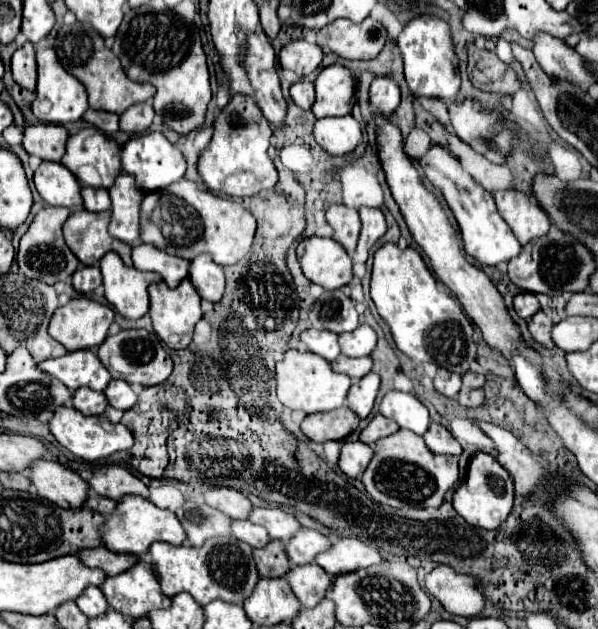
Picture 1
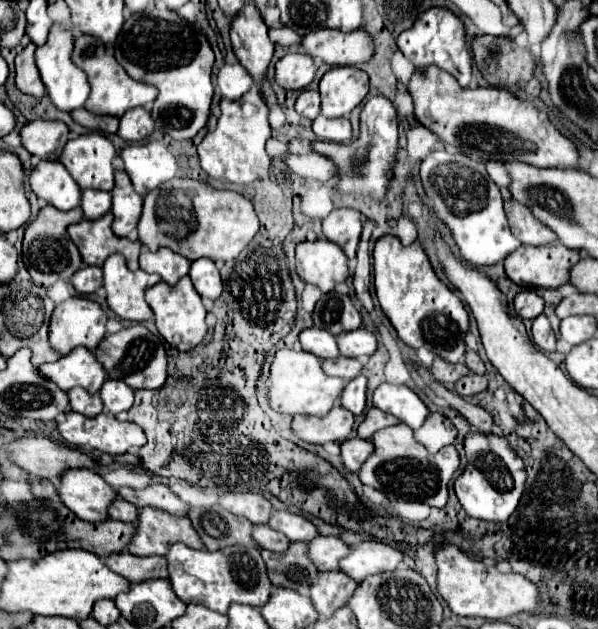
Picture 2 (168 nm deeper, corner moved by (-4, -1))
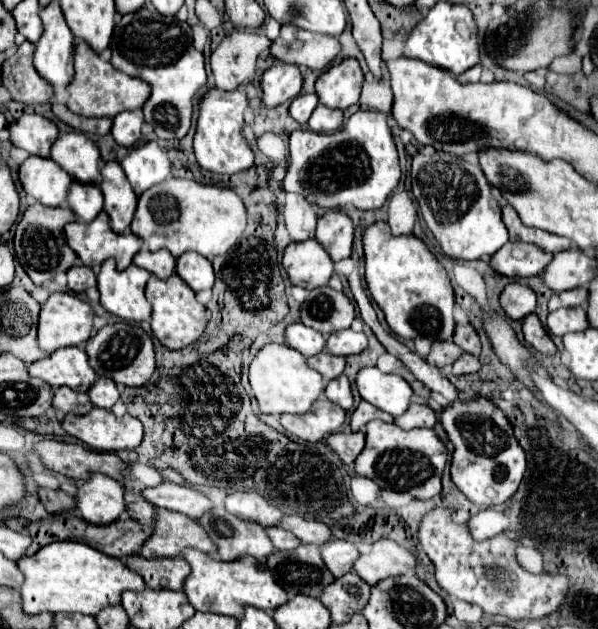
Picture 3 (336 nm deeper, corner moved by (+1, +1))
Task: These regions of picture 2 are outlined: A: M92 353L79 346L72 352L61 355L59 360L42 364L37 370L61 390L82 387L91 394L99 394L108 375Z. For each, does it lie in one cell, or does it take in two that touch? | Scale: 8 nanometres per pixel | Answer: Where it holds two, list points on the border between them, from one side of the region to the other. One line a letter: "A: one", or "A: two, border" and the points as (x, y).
A: one

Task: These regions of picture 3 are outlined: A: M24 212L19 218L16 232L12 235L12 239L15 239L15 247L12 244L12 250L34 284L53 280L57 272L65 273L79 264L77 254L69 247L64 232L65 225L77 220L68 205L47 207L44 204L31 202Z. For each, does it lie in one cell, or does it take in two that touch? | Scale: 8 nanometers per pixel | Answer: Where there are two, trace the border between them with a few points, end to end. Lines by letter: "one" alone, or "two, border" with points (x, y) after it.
A: one

